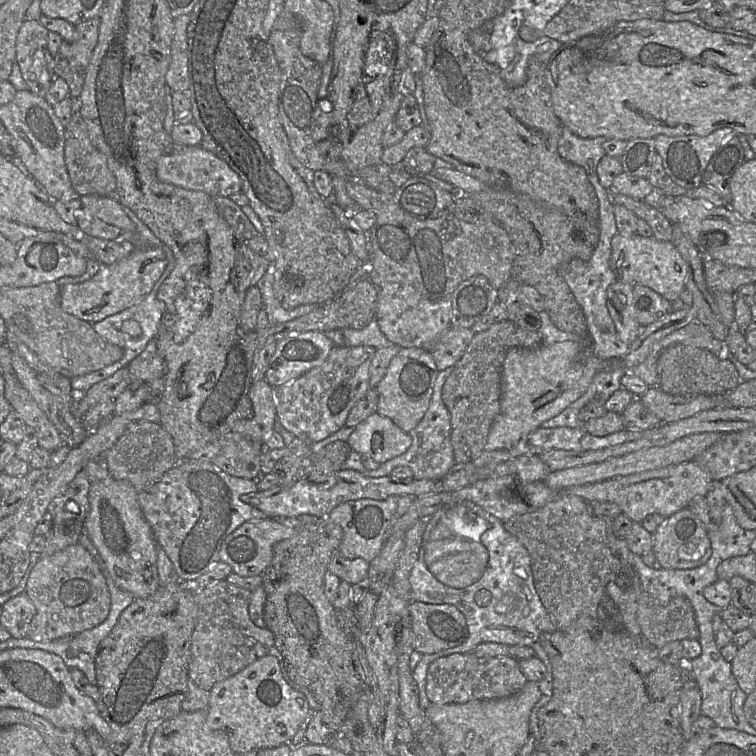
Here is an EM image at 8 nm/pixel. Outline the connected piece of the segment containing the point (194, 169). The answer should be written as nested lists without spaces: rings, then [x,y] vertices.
[[[200,145],[185,146],[175,153],[161,155],[156,163],[156,176],[161,182],[203,191],[212,198],[229,197],[241,191],[239,175],[224,160]]]

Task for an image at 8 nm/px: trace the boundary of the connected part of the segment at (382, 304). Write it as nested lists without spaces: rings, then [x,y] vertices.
[[[386,283],[378,287],[375,318],[380,330],[394,345],[430,351],[434,343],[451,327],[451,296],[433,302],[408,284]]]

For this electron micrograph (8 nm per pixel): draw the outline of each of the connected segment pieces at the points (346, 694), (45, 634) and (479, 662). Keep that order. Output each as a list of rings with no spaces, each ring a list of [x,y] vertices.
[[[300,515],[279,518],[283,525],[293,527],[294,535],[277,542],[273,546],[271,563],[261,574],[262,586],[266,594],[263,616],[266,627],[274,636],[274,646],[283,661],[279,663],[281,672],[285,666],[287,682],[304,695],[311,693],[320,705],[323,723],[337,733],[357,700],[365,696],[362,667],[357,658],[356,641],[349,638],[339,625],[336,610],[324,593],[324,577],[328,565],[343,538],[342,528],[330,522],[327,517]]]
[[[80,544],[41,557],[29,576],[25,592],[36,608],[28,637],[37,642],[53,641],[92,629],[105,621],[111,607],[101,566]]]
[[[450,654],[430,663],[426,675],[426,695],[430,703],[462,704],[508,697],[519,691],[525,682],[518,661],[509,655],[476,657],[472,654]]]

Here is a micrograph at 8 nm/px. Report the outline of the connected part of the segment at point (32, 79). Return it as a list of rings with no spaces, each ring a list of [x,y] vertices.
[[[26,20],[16,38],[16,61],[28,90],[42,97],[55,78],[53,56],[47,50],[48,33],[38,20]]]

